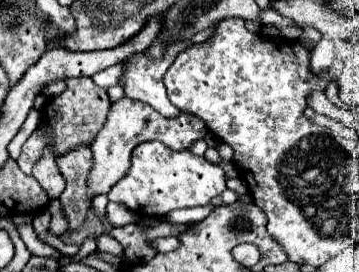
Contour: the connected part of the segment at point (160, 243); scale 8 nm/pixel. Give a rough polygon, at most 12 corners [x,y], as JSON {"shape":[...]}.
{"shape":[[178,237],[156,239],[152,247],[160,251],[172,251],[180,247]]}

